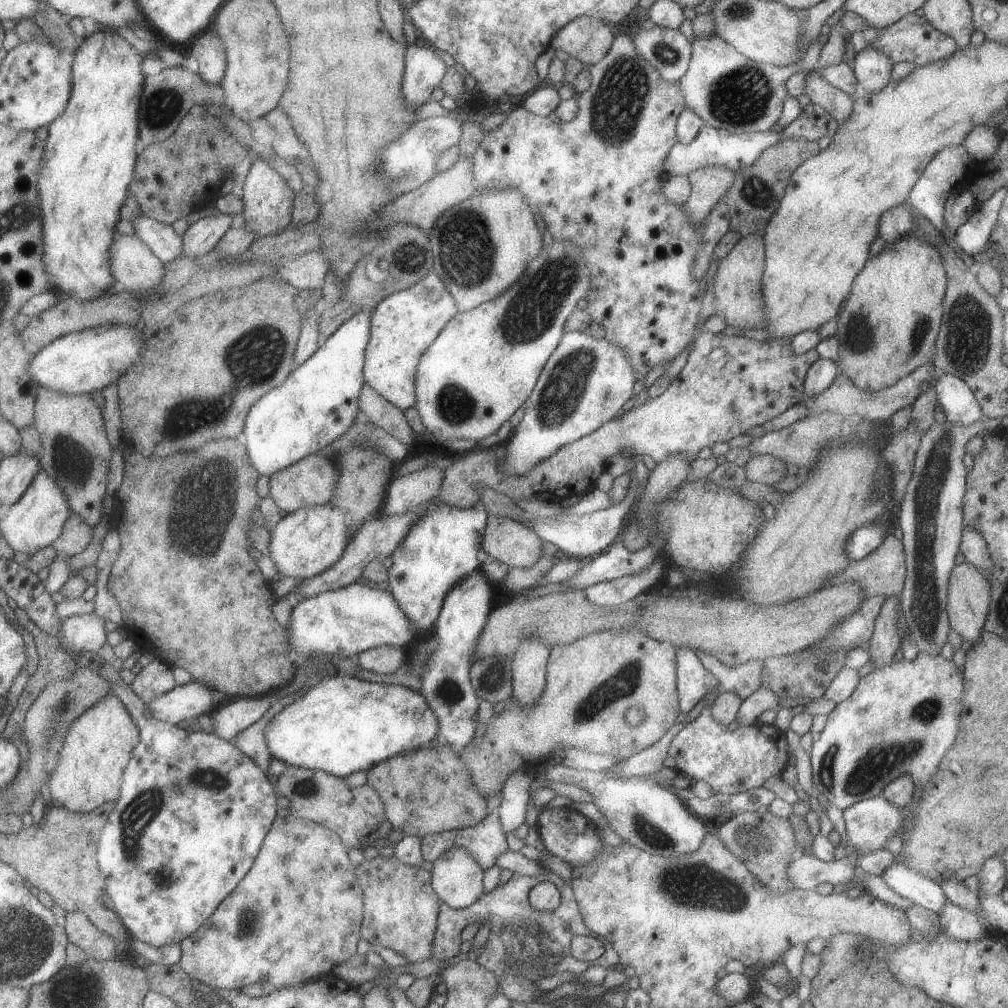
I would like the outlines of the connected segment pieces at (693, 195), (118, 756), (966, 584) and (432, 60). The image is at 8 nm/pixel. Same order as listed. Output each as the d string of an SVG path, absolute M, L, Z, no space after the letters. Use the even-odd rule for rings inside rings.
M702 167L687 172L689 180L689 196L681 204L693 224L706 222L711 206L719 202L719 198L726 196L736 172L729 168Z
M114 693L89 708L89 712L69 728L59 768L50 782L54 803L77 814L89 814L103 804L117 801L125 770L132 760L133 750L140 743L140 726Z
M969 562L955 565L949 574L946 612L950 629L957 632L961 640L970 644L979 640L989 610L990 588L990 578L985 578L975 566L970 566Z
M432 44L422 48L411 45L406 53L403 98L405 104L423 110L449 70L449 66L439 57L439 50L433 51L431 47Z

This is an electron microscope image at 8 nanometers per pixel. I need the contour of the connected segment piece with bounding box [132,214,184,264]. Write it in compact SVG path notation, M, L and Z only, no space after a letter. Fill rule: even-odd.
M144 214L132 221L136 236L141 238L155 256L165 264L183 257L184 241L173 226L158 222Z

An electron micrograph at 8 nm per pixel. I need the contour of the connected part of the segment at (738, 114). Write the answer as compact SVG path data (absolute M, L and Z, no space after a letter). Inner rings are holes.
M715 35L693 38L690 48L687 71L678 81L684 104L701 118L704 125L739 134L768 132L778 122L783 102L788 98L785 80L799 70L809 68L819 71L817 61L822 46L818 35L813 38L800 60L783 67L748 60Z

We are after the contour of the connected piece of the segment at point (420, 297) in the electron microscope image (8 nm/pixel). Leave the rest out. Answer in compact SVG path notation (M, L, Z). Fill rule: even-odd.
M432 271L420 284L415 284L412 288L401 290L385 298L373 312L372 338L366 352L366 364L364 376L366 384L375 388L383 398L395 404L401 410L416 407L417 404L417 372L425 352L444 332L445 326L460 312L460 305L455 304L455 298L447 290L445 282Z

